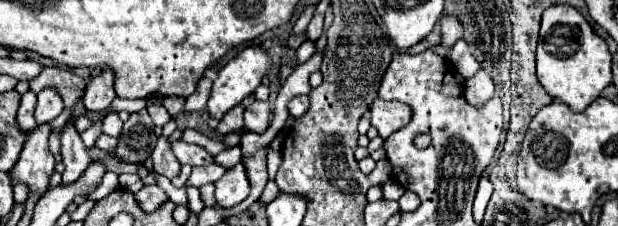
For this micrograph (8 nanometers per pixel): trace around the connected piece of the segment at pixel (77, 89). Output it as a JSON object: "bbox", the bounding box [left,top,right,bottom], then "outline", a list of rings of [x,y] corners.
{"bbox":[29,67,85,109],"outline":[[[47,67],[39,73],[39,77],[29,81],[29,89],[43,89],[43,87],[55,87],[59,91],[59,95],[65,101],[67,109],[75,109],[75,105],[81,101],[83,91],[85,91],[85,79],[63,71],[63,69],[55,69],[55,67]]]}

